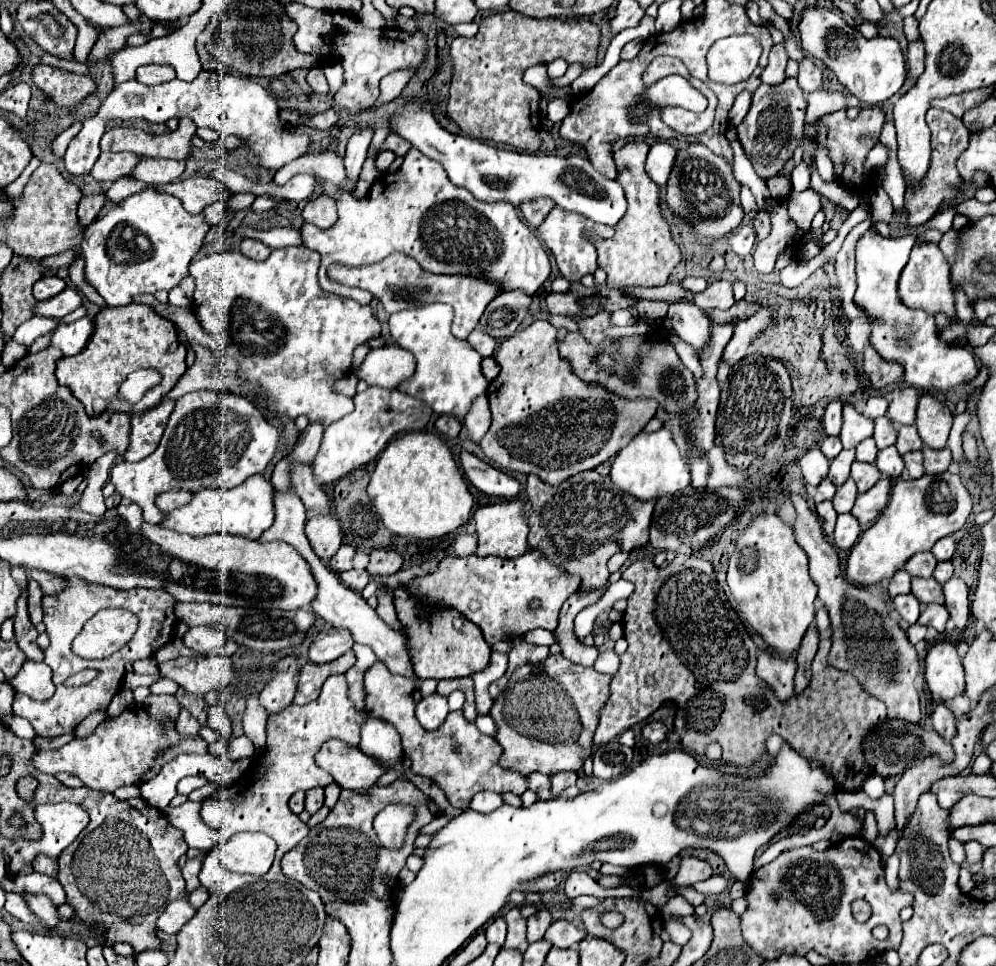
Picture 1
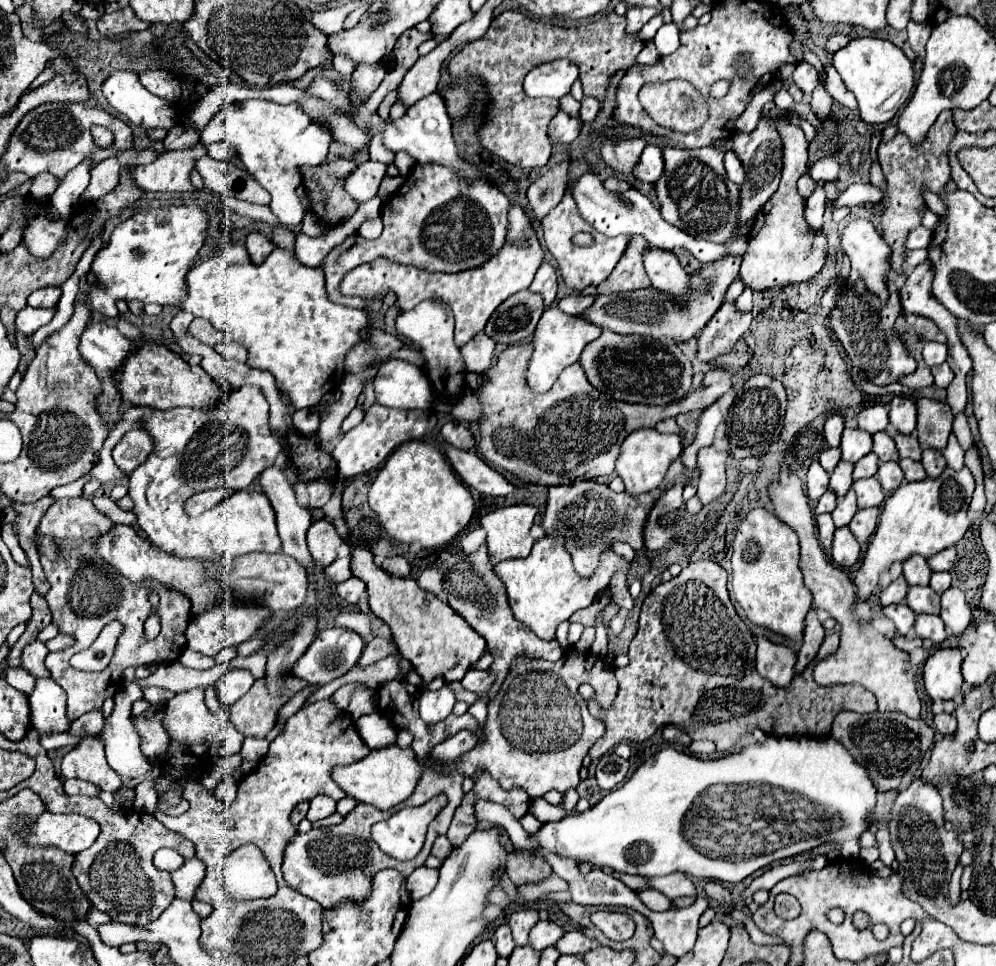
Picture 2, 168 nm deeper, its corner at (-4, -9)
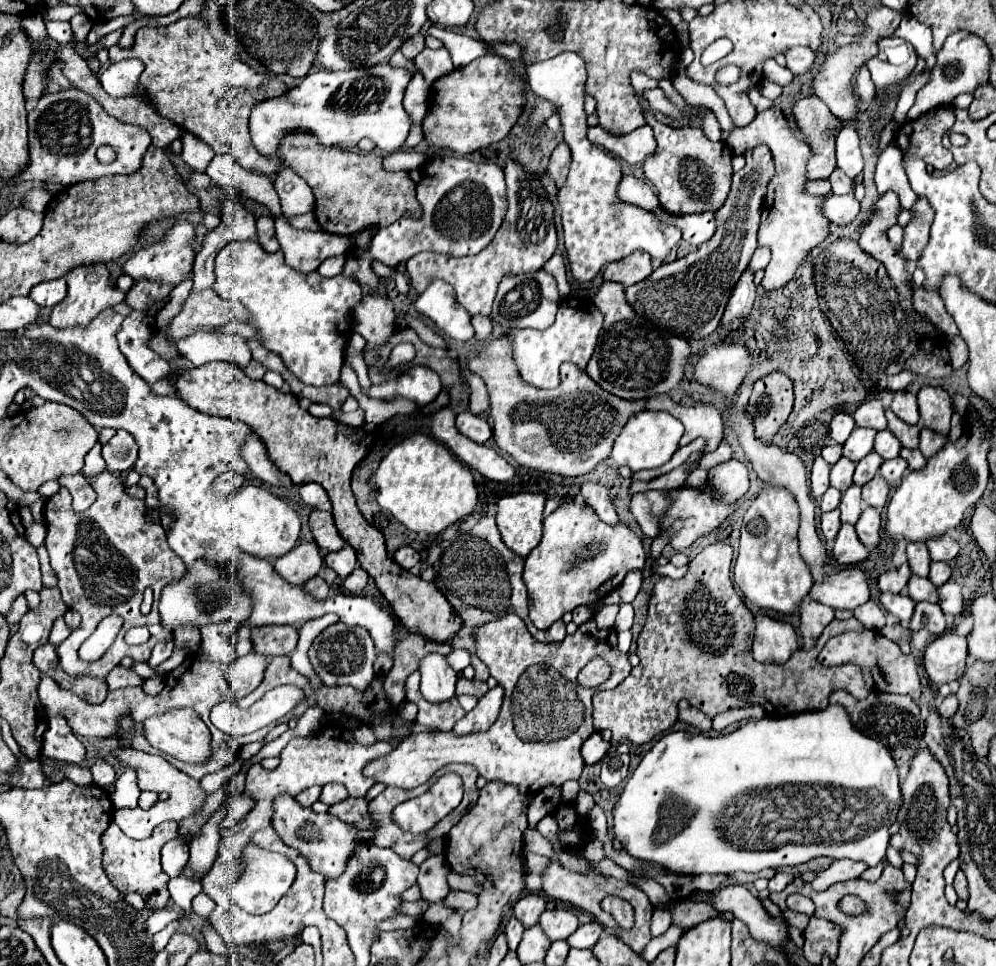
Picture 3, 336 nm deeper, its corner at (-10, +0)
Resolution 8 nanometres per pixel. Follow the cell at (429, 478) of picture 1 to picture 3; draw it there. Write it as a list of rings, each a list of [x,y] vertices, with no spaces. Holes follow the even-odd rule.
[[[412,433],[396,443],[380,461],[378,471],[374,473],[374,483],[378,505],[416,533],[426,531],[436,535],[470,515],[478,503],[478,491],[470,469],[442,443],[424,433]]]

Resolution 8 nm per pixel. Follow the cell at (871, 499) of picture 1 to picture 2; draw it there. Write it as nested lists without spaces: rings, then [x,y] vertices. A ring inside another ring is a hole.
[[[866,508],[866,510],[858,510],[856,516],[852,518],[852,522],[848,524],[850,532],[854,534],[854,538],[862,544],[866,542],[874,530],[876,530],[876,524],[878,524],[878,516],[880,516],[880,510],[878,508]]]

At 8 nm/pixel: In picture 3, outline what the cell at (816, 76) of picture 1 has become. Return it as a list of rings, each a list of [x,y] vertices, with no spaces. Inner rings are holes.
[[[794,47],[794,49],[786,51],[786,61],[788,61],[788,69],[794,75],[802,75],[814,67],[816,53],[808,47]]]

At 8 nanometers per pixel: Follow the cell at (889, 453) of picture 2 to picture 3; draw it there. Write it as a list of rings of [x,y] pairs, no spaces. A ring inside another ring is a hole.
[[[888,429],[878,431],[876,443],[874,443],[874,451],[876,451],[882,459],[894,459],[894,457],[898,457],[898,455],[900,455],[900,449],[902,449],[900,441],[898,441]]]

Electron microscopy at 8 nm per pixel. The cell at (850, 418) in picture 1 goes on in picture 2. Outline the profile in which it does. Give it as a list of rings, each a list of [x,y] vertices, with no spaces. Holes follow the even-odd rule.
[[[846,428],[842,434],[842,460],[856,464],[860,458],[872,452],[872,436],[858,428]]]

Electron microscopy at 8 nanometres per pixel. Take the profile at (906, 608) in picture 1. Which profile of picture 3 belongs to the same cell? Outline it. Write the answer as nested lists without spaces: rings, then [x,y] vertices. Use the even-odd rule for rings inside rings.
[[[882,593],[880,595],[880,603],[884,605],[884,609],[892,615],[896,615],[902,623],[908,623],[912,613],[914,613],[914,601],[904,595],[904,593],[898,593],[898,595],[890,595],[890,593]]]

